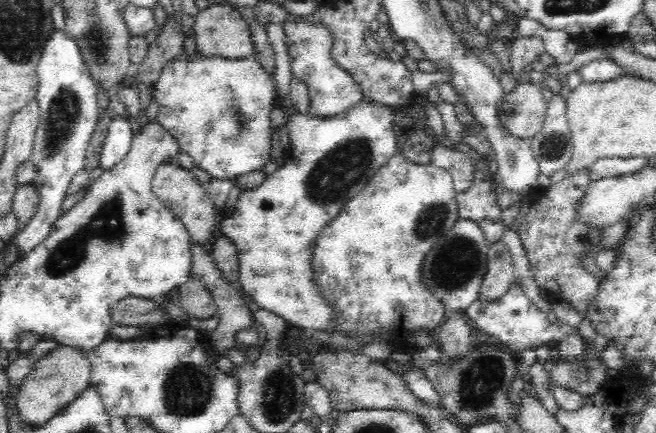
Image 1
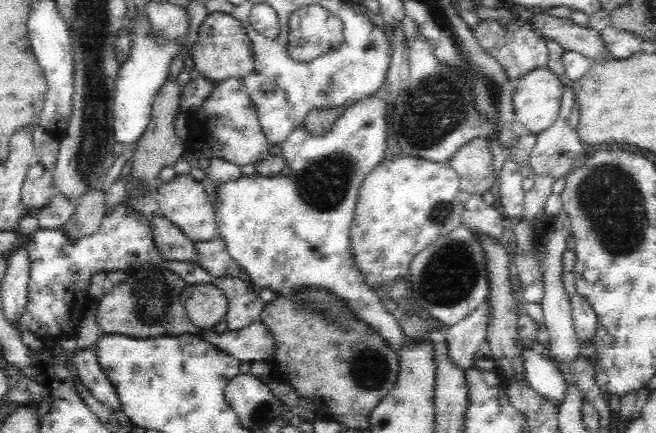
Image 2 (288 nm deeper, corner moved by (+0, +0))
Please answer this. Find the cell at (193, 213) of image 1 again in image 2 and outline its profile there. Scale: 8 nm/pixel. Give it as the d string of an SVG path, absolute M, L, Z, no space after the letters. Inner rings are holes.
M174 174L168 182L158 184L158 212L160 218L172 222L178 226L194 244L200 242L210 242L212 238L218 236L216 232L216 222L214 222L214 204L210 202L210 196L206 194L208 184L194 180L190 174Z

